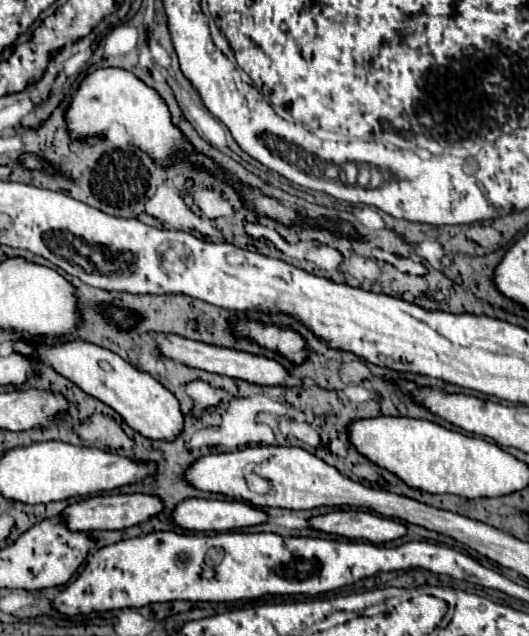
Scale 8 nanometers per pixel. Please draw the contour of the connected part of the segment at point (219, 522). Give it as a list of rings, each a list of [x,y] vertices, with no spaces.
[[[188,499],[174,509],[174,523],[190,531],[232,531],[266,523],[270,517],[246,501]]]

